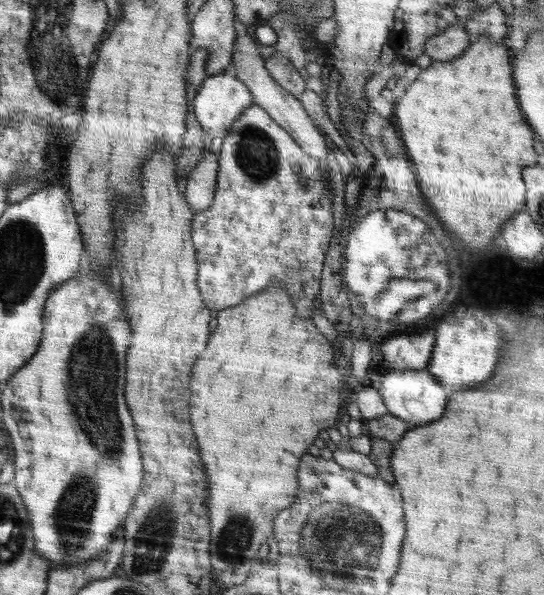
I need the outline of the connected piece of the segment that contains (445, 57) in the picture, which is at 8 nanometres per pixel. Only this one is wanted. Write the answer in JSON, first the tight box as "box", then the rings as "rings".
{"box":[425,22,471,62],"rings":[[[465,22],[450,24],[443,33],[432,36],[425,45],[425,54],[433,61],[445,62],[467,50],[471,44]]]}

